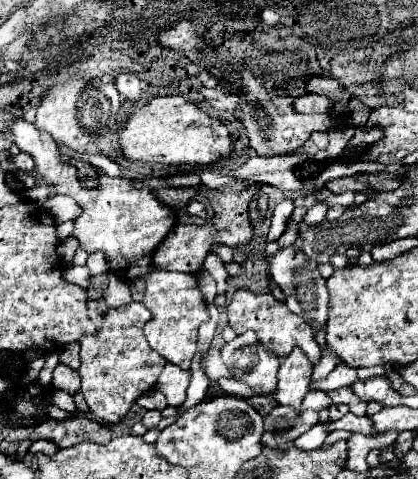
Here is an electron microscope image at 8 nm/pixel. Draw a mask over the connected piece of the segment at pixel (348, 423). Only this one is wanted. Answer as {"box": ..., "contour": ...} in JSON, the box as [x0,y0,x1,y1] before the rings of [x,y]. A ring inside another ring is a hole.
{"box":[328,414,376,434],"contour":[[[346,414],[344,418],[332,422],[328,420],[328,430],[334,432],[334,430],[348,430],[348,432],[362,432],[362,434],[376,434],[374,428],[370,426],[370,418],[368,416],[354,416],[354,414]]]}

